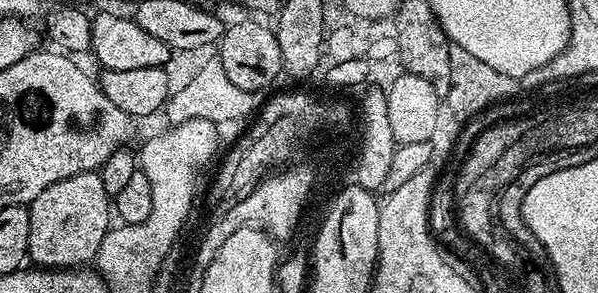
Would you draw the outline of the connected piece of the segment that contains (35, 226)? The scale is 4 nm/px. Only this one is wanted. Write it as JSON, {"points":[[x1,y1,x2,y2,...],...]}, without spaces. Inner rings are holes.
{"points":[[97,171,81,172,48,186,48,190,40,190,28,207,28,256,35,265,43,268,87,265,97,257,100,242,104,242,112,227,112,198,104,190,104,182]]}

